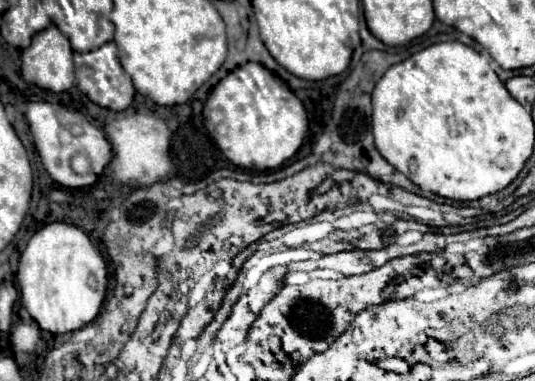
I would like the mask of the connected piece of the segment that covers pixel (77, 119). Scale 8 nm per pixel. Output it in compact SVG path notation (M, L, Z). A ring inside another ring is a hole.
M29 102L27 112L25 112L25 120L29 122L29 128L31 128L31 134L35 138L35 146L37 146L37 152L41 156L45 170L49 172L49 176L57 184L61 184L65 188L91 186L99 178L99 174L103 172L107 162L111 160L111 144L107 142L103 132L97 130L95 126L91 126L89 122L85 122L83 116L75 110L69 110L61 104ZM75 156L83 156L87 160L87 164L89 164L87 172L77 174L71 168L71 160Z

